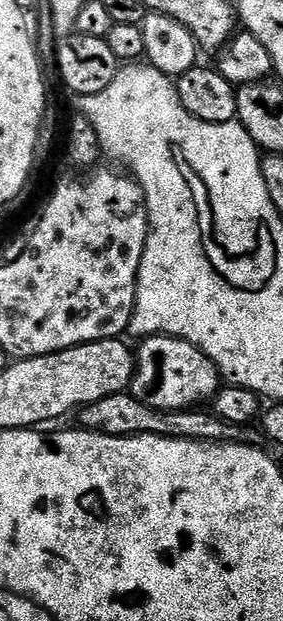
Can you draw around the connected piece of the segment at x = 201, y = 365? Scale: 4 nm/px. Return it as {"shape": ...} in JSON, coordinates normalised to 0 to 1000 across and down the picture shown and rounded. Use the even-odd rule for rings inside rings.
{"shape":[[[512,543],[488,551],[477,602],[459,634],[569,663],[640,663],[717,655],[781,625],[767,591],[682,552],[622,543]]]}

